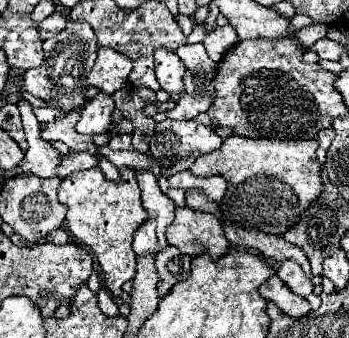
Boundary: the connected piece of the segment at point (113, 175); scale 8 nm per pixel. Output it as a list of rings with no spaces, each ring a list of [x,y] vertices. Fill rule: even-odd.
[[[105,157],[99,159],[97,167],[103,171],[103,175],[105,175],[109,181],[121,181],[121,171],[119,171],[119,167],[115,167],[115,165],[113,165],[111,161],[107,161]]]

